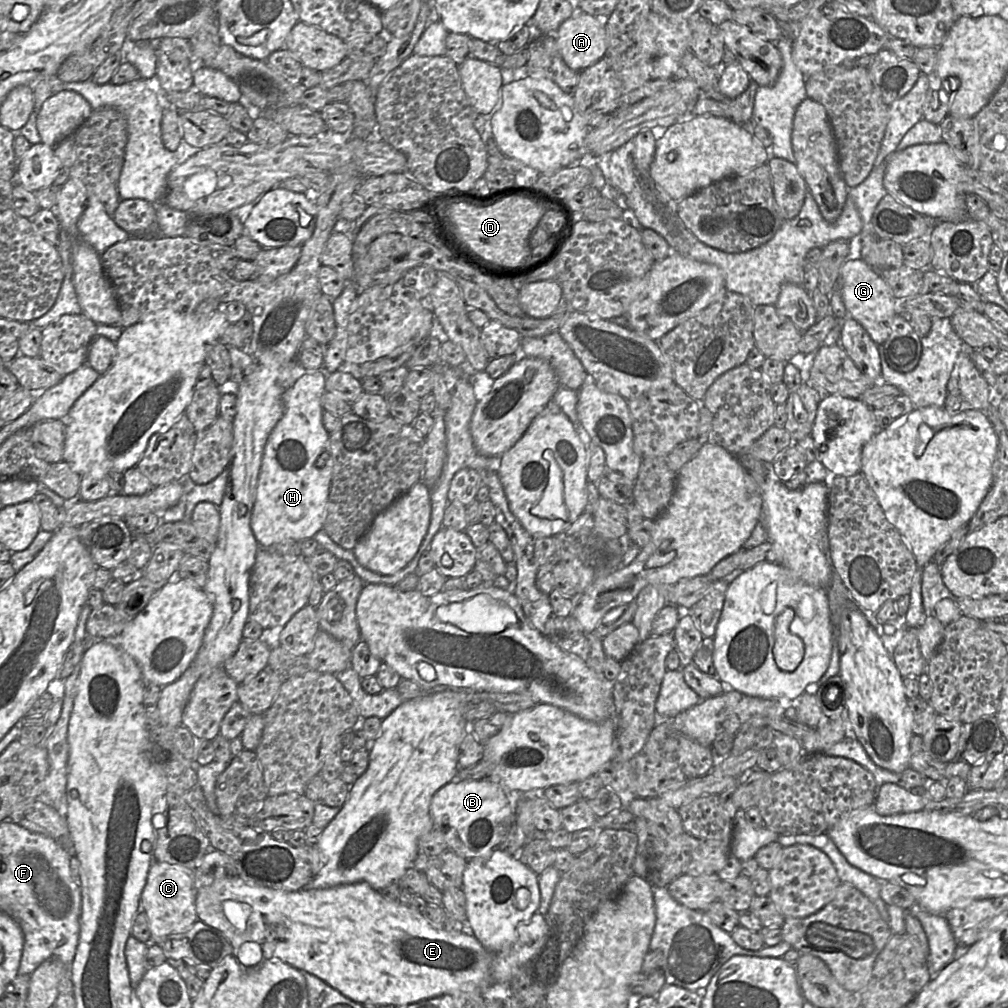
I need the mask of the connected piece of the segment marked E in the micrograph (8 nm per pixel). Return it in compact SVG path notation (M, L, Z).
M237 876L196 890L195 907L198 920L224 934L237 960L244 943L256 942L261 946L262 960L279 958L300 971L319 977L360 1004L403 1006L446 994L483 993L493 984L510 984L517 972L538 953L547 932L544 916L536 912L527 924L517 929L517 940L508 950L491 954L472 934L449 933L444 928L436 928L420 912L398 900L386 900L366 882L286 892L255 886Z

